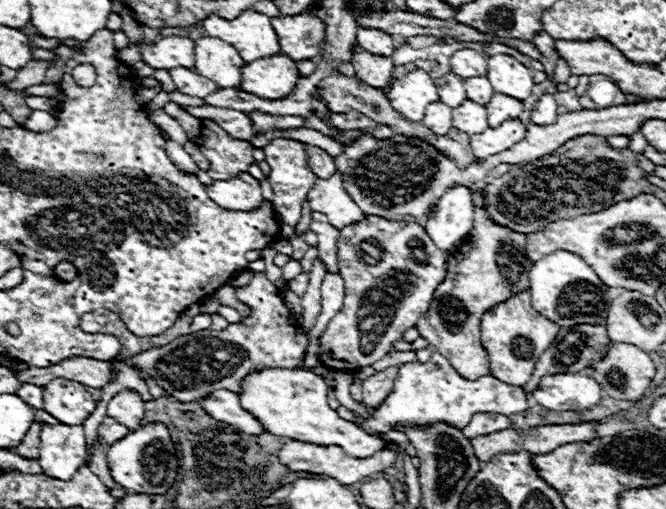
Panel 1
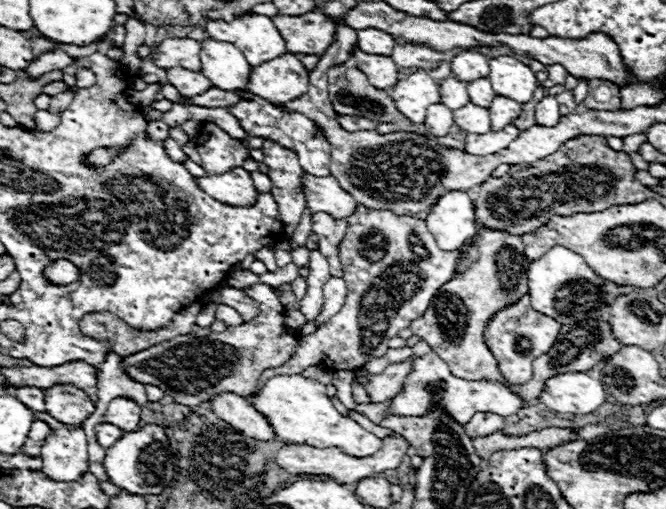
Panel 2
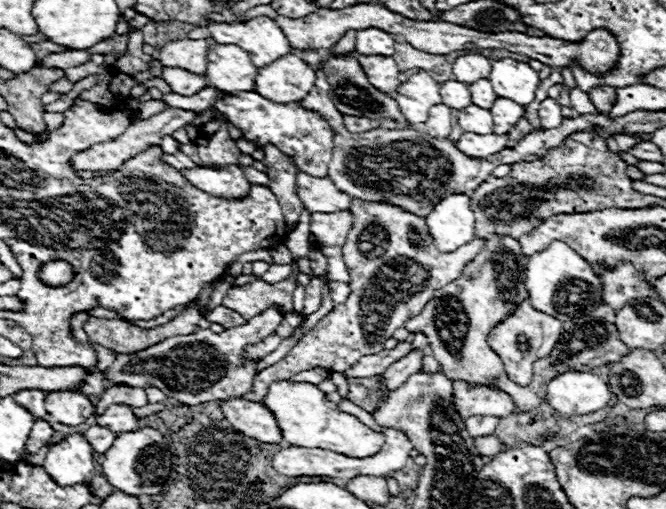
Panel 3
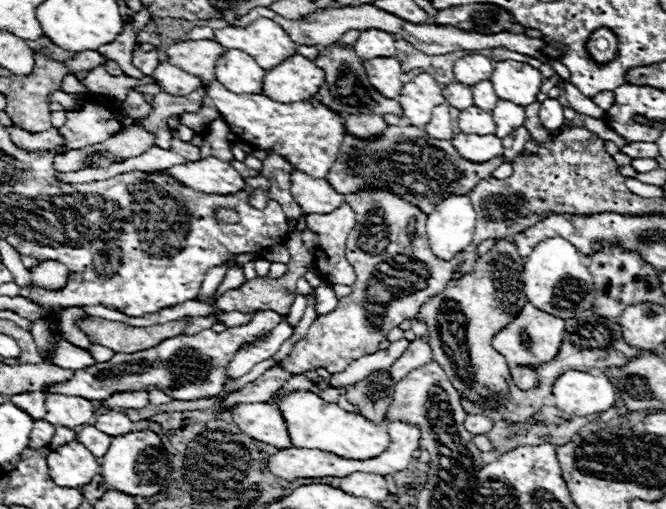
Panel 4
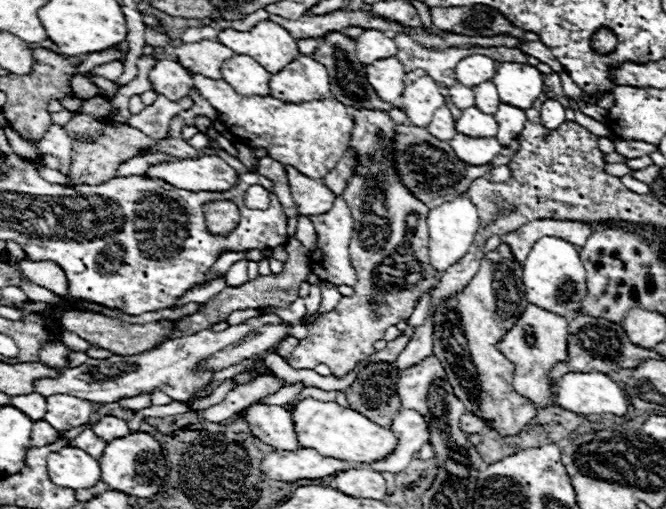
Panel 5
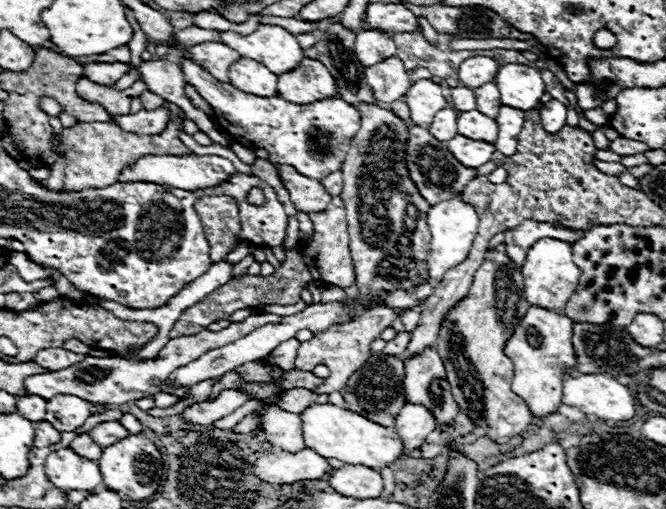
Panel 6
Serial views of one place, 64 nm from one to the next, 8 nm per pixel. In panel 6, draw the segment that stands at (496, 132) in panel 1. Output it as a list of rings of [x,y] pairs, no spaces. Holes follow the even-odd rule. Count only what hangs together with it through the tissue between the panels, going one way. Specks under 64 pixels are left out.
[[[456,136],[452,140],[446,142],[448,150],[452,150],[452,156],[468,168],[480,168],[482,164],[486,164],[492,158],[492,152],[496,150],[494,144],[488,142],[478,142],[478,140],[470,140],[464,136]]]

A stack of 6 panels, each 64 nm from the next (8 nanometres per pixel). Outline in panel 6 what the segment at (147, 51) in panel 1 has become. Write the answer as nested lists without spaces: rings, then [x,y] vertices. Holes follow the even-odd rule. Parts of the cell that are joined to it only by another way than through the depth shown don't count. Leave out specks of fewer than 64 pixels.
[[[204,42],[204,44],[196,44],[190,46],[188,54],[206,70],[212,72],[212,76],[220,82],[230,82],[228,70],[234,62],[240,60],[240,54],[232,48],[228,48],[222,42]]]

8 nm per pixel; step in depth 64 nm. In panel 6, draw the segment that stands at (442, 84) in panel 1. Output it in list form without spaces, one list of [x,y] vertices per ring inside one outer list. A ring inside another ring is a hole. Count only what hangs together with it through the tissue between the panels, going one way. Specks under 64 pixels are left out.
[[[456,86],[456,88],[450,88],[450,96],[452,96],[452,106],[454,106],[454,110],[458,110],[458,112],[476,110],[474,90],[470,90],[470,88],[466,88],[466,86]]]

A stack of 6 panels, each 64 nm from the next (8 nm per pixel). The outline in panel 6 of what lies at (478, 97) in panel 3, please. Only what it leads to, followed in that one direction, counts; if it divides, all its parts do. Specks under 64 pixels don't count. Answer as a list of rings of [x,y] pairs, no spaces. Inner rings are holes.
[[[488,82],[488,84],[480,86],[480,88],[476,88],[474,94],[476,94],[478,110],[480,110],[482,114],[488,114],[488,118],[496,118],[500,106],[502,106],[502,102],[500,102],[500,92],[498,92],[496,84],[494,84],[494,82]]]

